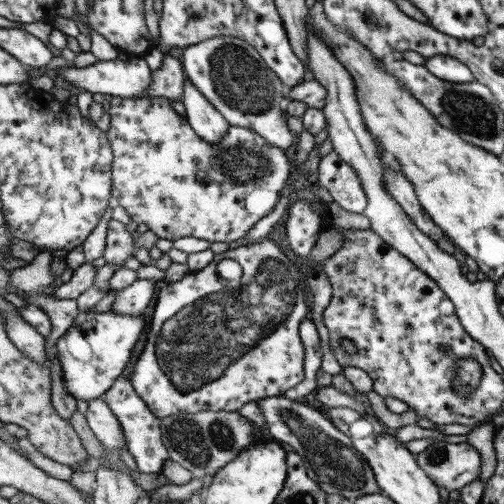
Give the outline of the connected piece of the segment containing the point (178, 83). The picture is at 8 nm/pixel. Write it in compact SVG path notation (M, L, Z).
M165 55L163 64L153 71L153 81L147 87L149 97L167 97L183 102L186 74L183 71L181 60Z

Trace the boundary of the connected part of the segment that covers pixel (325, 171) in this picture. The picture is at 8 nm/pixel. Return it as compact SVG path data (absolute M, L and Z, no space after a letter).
M335 151L327 152L317 161L317 184L327 189L331 200L344 211L361 214L366 208L362 180L355 169L347 165Z

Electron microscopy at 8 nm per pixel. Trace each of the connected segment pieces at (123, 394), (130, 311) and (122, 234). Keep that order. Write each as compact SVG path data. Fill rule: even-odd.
M120 376L115 381L111 390L107 391L107 403L109 407L115 411L115 415L119 417L123 429L125 429L125 437L127 437L127 448L131 456L133 456L138 470L144 473L154 472L162 474L165 462L170 459L169 450L165 442L163 442L163 433L161 421L151 410L150 405L143 400L142 396L135 390L131 379L127 376Z
M137 280L128 288L118 292L117 302L113 310L123 315L139 315L155 300L157 294L157 282L155 280Z
M111 219L108 222L106 252L103 252L106 264L123 268L136 252L135 239L134 234L127 230L127 224Z

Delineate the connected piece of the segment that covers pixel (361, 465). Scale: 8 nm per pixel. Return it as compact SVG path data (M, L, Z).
M285 395L267 396L255 401L265 413L266 424L263 428L268 436L287 442L286 446L299 454L306 475L318 484L323 493L341 496L351 502L364 495L382 494L372 470L363 456L353 448L349 435L331 426L331 422L319 412L289 400Z

